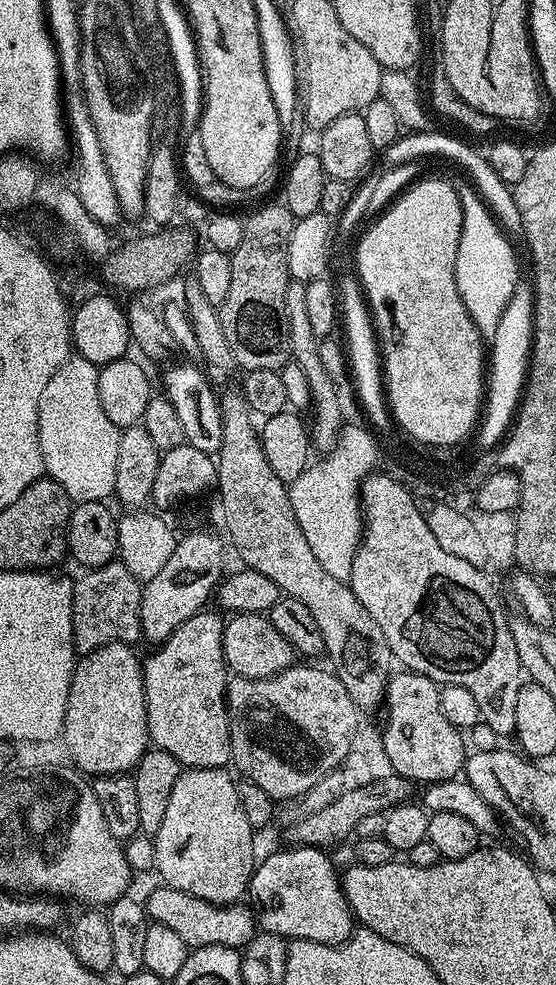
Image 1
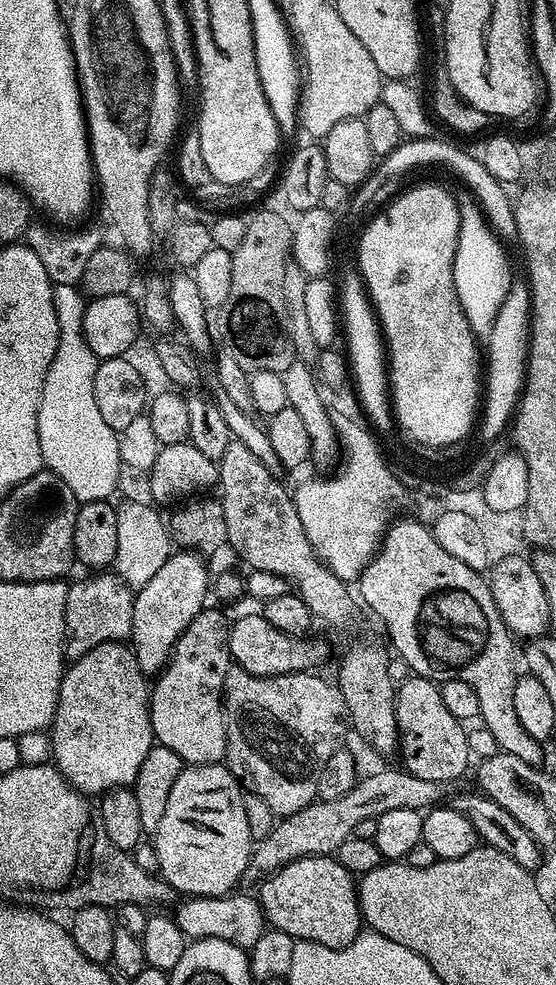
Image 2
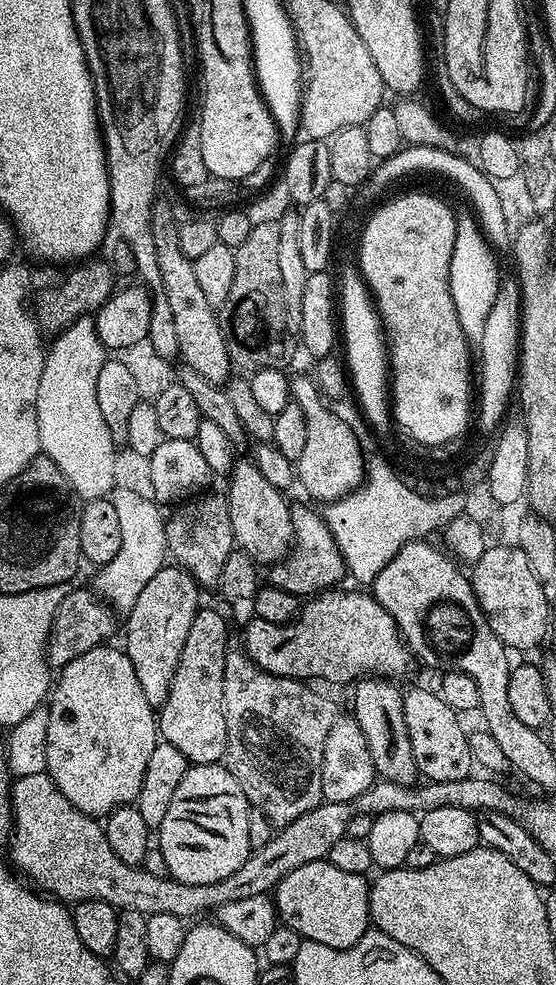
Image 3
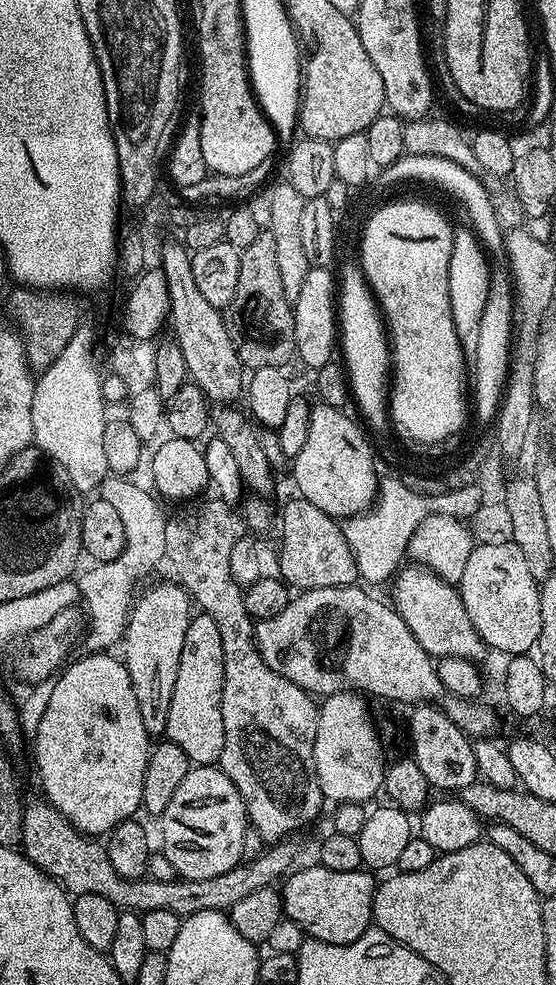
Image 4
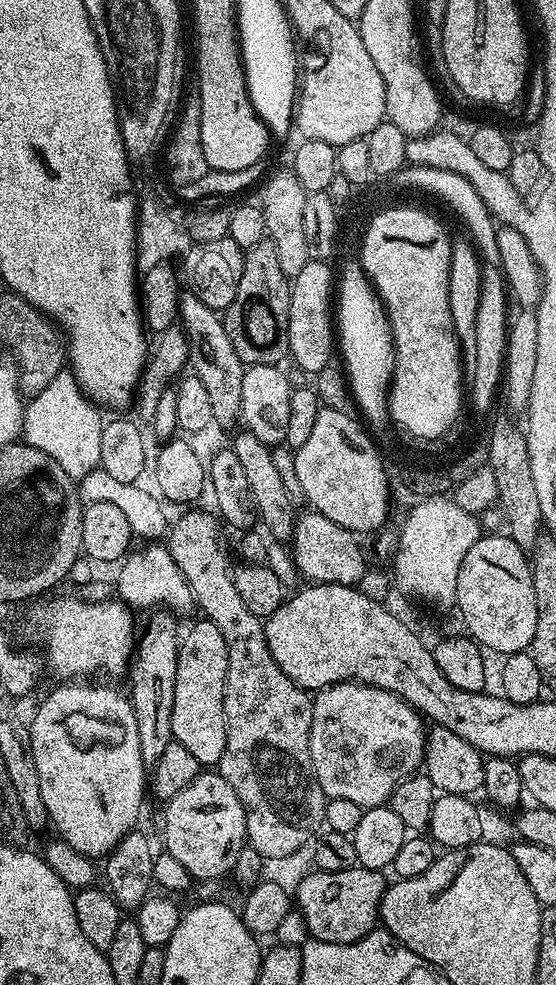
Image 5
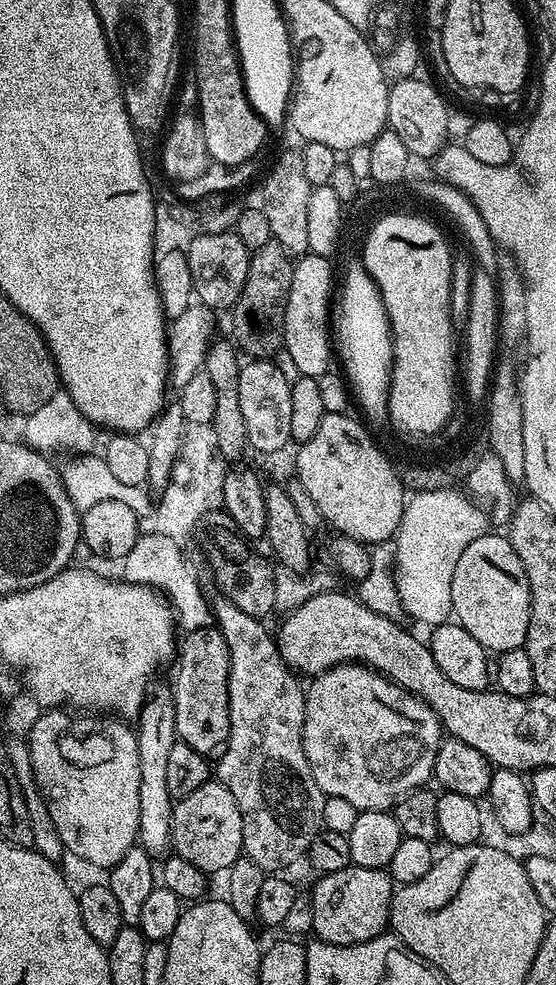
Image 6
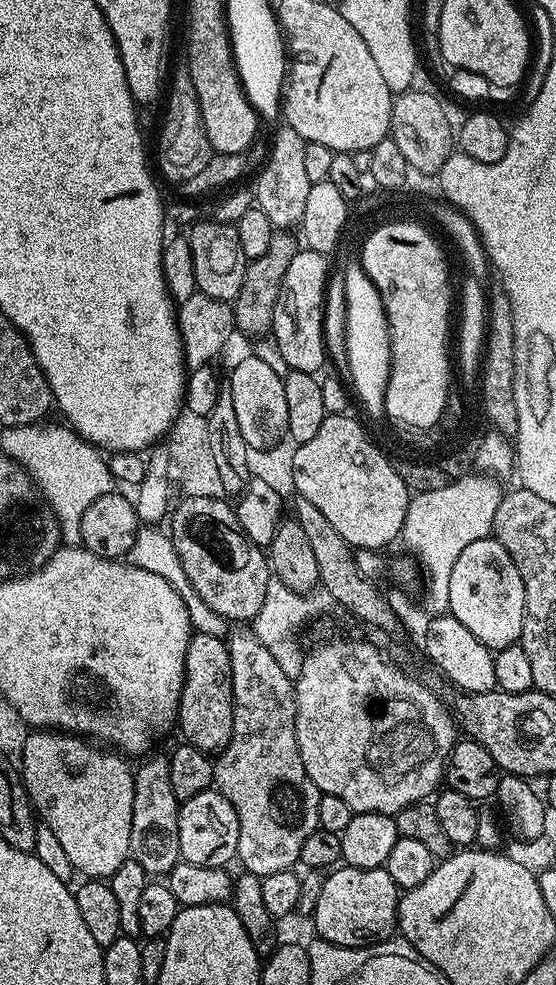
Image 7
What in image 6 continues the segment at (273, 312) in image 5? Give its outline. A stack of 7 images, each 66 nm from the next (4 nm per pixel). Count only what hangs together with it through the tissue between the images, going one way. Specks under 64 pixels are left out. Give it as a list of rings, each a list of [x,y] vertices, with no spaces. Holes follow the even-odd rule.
[[[276,240],[266,242],[266,246],[251,253],[242,294],[230,310],[231,339],[243,355],[245,352],[245,357],[272,358],[276,351],[281,351],[284,342],[284,303],[290,290],[293,263],[293,257],[288,256]]]

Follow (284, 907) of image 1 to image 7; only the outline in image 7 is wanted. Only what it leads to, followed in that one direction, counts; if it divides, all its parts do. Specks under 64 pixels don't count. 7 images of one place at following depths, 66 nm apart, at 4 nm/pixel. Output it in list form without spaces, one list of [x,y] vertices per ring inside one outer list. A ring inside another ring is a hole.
[[[333,867],[324,876],[318,906],[310,917],[311,923],[316,923],[315,935],[343,948],[368,948],[383,940],[393,939],[398,928],[396,911],[401,895],[401,889],[396,887],[394,878],[390,878],[387,867]]]

